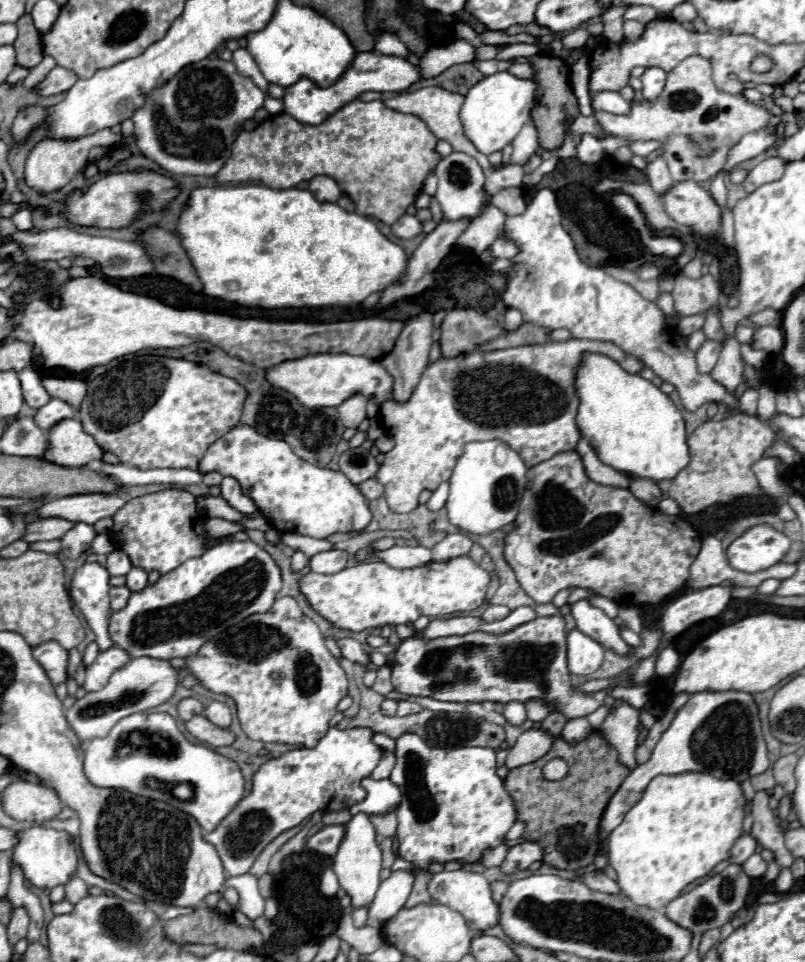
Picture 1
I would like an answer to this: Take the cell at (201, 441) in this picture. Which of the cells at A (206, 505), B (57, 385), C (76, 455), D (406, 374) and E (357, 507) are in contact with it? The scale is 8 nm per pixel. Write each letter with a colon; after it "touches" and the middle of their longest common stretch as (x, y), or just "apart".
A: apart
B: touches (84, 398)
C: touches (90, 434)
D: apart
E: touches (215, 441)

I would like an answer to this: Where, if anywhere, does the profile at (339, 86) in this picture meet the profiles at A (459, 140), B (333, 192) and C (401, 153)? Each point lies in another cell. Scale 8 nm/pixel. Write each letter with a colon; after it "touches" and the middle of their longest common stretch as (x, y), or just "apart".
A: touches (399, 92)
B: apart
C: touches (323, 120)

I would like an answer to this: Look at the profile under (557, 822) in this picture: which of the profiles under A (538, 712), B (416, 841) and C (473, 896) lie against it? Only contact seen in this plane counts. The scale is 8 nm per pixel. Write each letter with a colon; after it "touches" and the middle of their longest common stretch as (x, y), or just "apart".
A: touches (545, 717)
B: touches (511, 799)
C: apart

